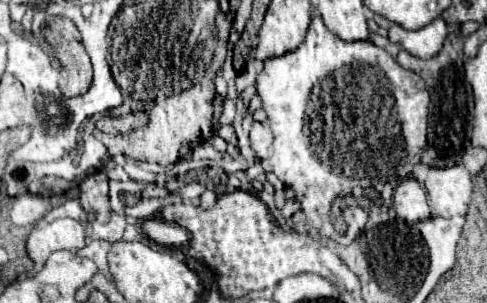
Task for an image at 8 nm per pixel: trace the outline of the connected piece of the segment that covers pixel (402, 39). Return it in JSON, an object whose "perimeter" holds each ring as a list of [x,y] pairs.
{"perimeter":[[[437,17],[433,23],[417,31],[407,31],[395,23],[389,29],[389,41],[399,43],[405,51],[409,51],[419,59],[435,57],[441,51],[447,35],[448,25],[445,25],[443,17]]]}

